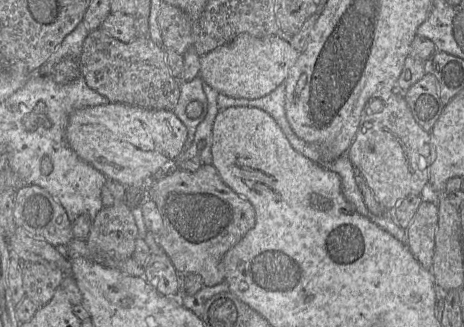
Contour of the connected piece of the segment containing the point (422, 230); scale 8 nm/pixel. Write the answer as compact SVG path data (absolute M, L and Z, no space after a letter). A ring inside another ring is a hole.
M422 201L414 219L406 229L411 253L421 266L428 270L431 270L433 265L438 221L438 204Z

